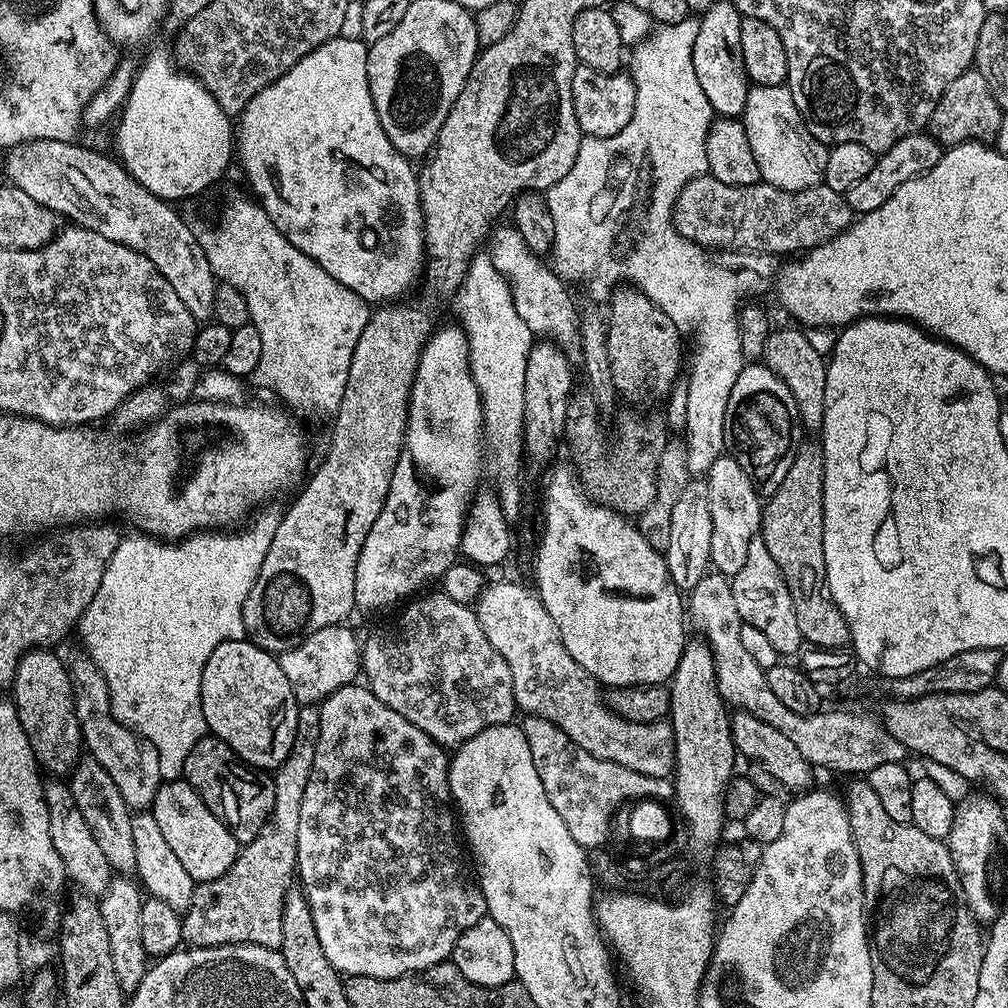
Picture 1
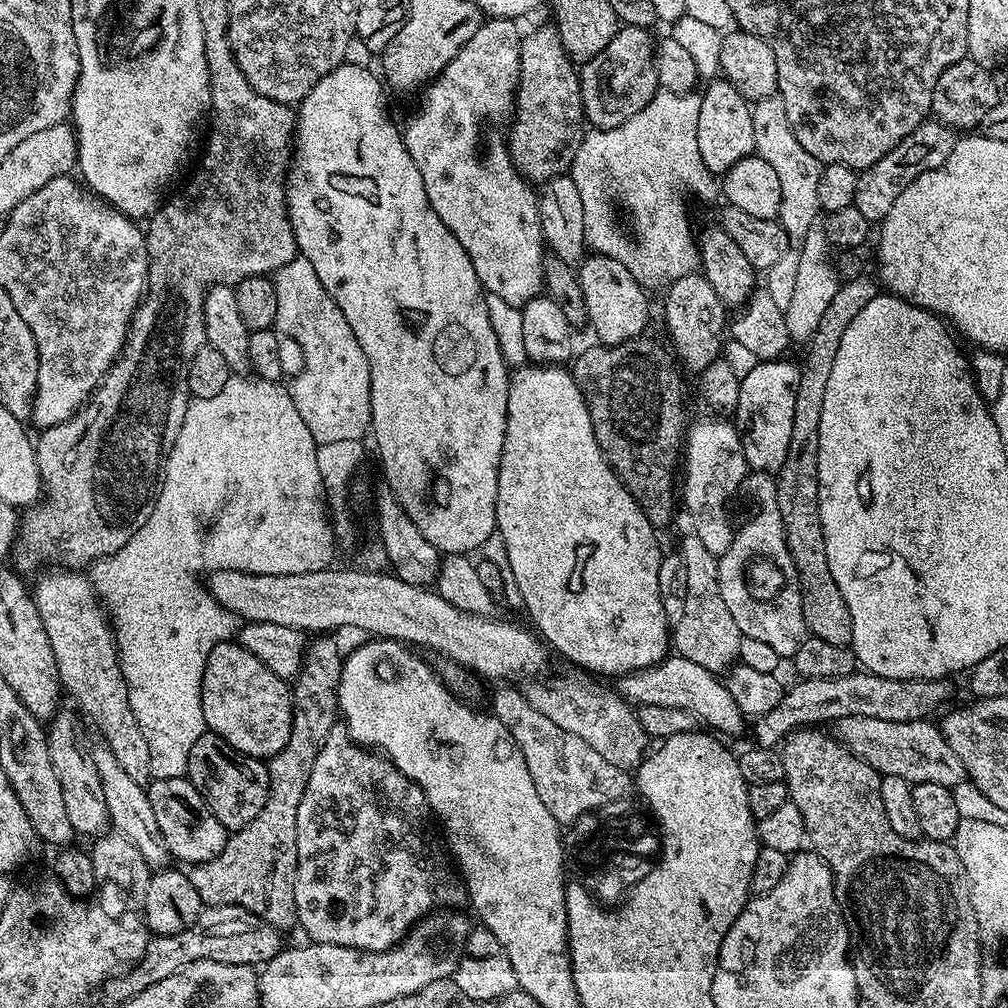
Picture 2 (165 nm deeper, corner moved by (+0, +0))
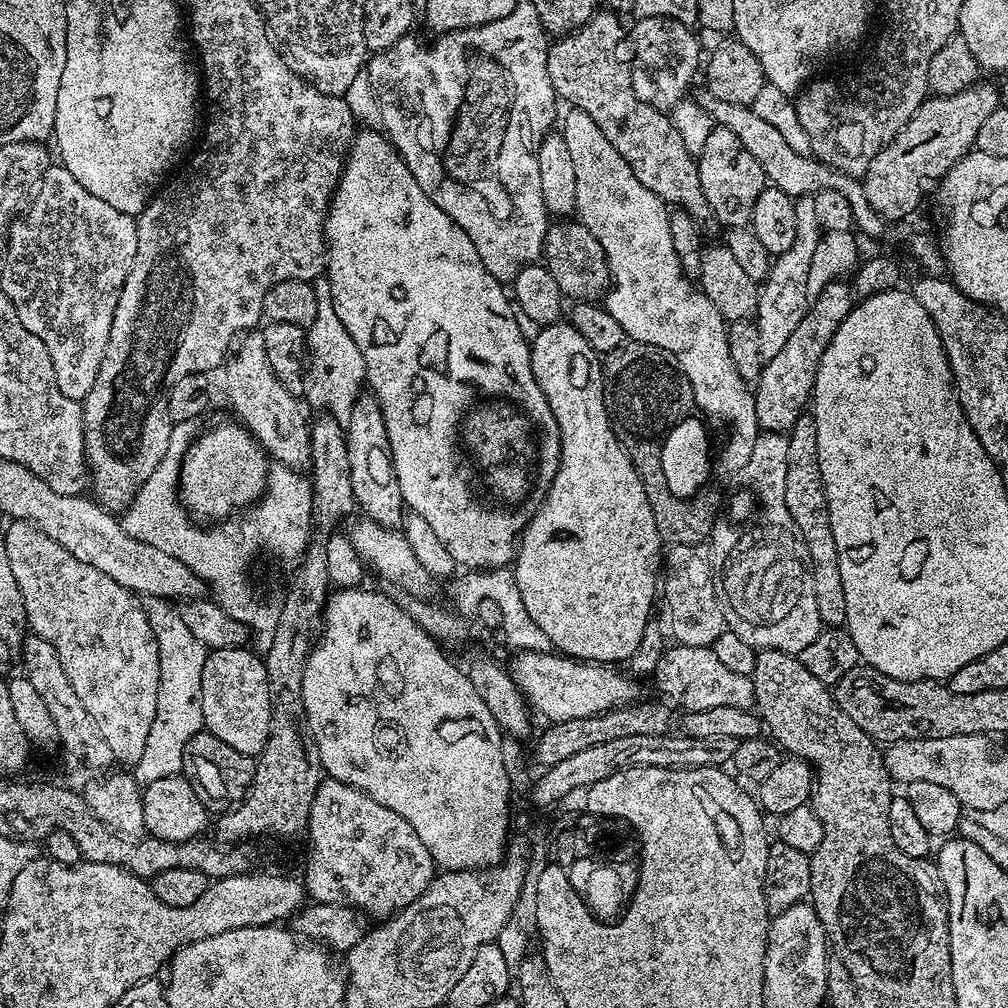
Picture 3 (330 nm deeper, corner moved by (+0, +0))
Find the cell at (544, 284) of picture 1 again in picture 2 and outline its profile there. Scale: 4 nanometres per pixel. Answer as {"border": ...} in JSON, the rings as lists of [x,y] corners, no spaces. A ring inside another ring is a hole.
{"border":[[[488,18],[481,23],[480,29],[474,34],[474,38],[470,38],[470,42],[466,42],[466,46],[462,46],[462,50],[458,50],[458,54],[454,54],[454,58],[442,71],[440,75],[432,81],[431,84],[427,85],[423,89],[422,95],[424,95],[424,101],[420,104],[420,109],[416,112],[416,117],[409,122],[408,125],[403,125],[402,135],[404,137],[404,145],[406,150],[410,150],[410,158],[414,158],[414,166],[418,166],[418,174],[422,174],[422,182],[426,186],[426,198],[430,198],[430,206],[434,206],[434,214],[438,214],[438,218],[442,218],[442,222],[446,222],[446,226],[450,230],[450,234],[454,234],[454,238],[458,238],[458,242],[462,242],[462,250],[466,250],[466,254],[470,254],[470,262],[474,262],[474,274],[478,274],[480,279],[480,285],[484,288],[485,293],[490,296],[497,296],[502,298],[502,302],[506,302],[510,306],[515,308],[523,308],[526,302],[530,302],[534,297],[541,295],[544,292],[544,275],[542,274],[542,262],[544,261],[546,255],[546,248],[544,242],[544,235],[540,229],[540,202],[538,199],[538,192],[535,187],[529,181],[525,180],[523,176],[520,175],[520,171],[514,166],[512,161],[512,156],[508,152],[508,142],[506,139],[505,129],[502,127],[500,129],[500,124],[507,125],[511,121],[514,115],[514,93],[516,91],[516,81],[520,79],[520,42],[522,39],[522,32],[519,32],[515,28],[513,21],[508,18]]]}

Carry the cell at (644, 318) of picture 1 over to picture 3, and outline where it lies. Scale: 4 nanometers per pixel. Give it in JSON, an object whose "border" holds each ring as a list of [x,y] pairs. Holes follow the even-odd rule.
{"border":[[[564,218],[559,222],[549,223],[544,239],[542,263],[550,270],[550,274],[554,274],[558,290],[569,301],[599,301],[610,287],[606,254],[598,238],[594,238],[594,234],[590,234],[590,230],[586,230],[586,226],[575,219]]]}

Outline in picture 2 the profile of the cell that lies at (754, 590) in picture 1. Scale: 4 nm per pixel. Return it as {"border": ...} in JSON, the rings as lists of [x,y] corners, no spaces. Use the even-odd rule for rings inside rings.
{"border":[[[749,471],[743,487],[746,492],[748,488],[756,503],[757,516],[750,517],[741,528],[739,525],[730,542],[730,550],[719,557],[718,586],[722,590],[722,602],[726,602],[734,622],[738,622],[741,636],[758,638],[778,650],[782,658],[791,658],[798,646],[802,646],[809,630],[804,617],[800,576],[786,546],[776,482],[773,473]]]}

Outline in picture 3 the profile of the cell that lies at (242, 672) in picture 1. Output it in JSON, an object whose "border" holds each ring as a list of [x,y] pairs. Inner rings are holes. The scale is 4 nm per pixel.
{"border":[[[247,647],[209,651],[206,666],[202,666],[202,718],[214,738],[222,738],[238,754],[259,757],[272,725],[272,695],[266,666],[256,652]]]}

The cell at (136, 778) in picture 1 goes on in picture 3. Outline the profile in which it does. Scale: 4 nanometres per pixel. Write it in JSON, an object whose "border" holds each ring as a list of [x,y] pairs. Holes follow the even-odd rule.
{"border":[[[12,520],[9,525],[8,529],[3,529],[2,535],[6,538],[6,554],[18,581],[18,590],[22,590],[29,629],[54,646],[62,662],[62,670],[66,670],[66,678],[70,678],[70,686],[74,686],[90,718],[94,718],[94,726],[98,726],[102,738],[106,738],[110,750],[114,750],[114,761],[122,762],[124,766],[135,766],[138,758],[142,758],[150,726],[154,726],[160,685],[158,642],[154,638],[154,630],[150,630],[143,603],[133,593],[118,586],[114,578],[106,578],[102,570],[94,570],[94,566],[78,562],[66,546],[58,546],[50,534],[35,524],[28,520]]]}

